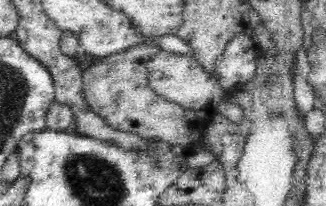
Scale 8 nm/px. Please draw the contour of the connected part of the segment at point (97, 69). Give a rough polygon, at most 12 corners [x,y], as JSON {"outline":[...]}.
{"outline":[[156,41],[82,72],[85,105],[119,132],[199,145],[205,119],[149,87]]}

